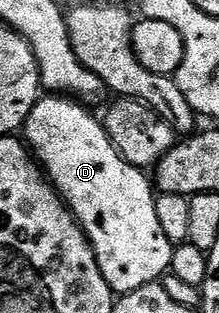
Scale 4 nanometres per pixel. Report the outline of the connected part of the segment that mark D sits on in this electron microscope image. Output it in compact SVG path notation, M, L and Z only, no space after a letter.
M42 97L32 109L32 113L28 117L24 128L24 139L28 144L29 150L32 152L33 158L40 164L43 172L48 176L49 182L53 183L55 191L66 201L66 206L70 208L70 212L74 214L74 218L78 220L82 230L90 239L90 244L94 250L96 261L100 265L100 273L104 273L104 281L108 281L108 285L114 290L115 296L121 297L132 293L136 289L140 289L149 283L159 282L171 270L174 261L175 244L168 241L168 237L164 237L164 229L160 229L160 220L156 218L156 198L155 188L152 186L151 180L148 178L147 172L140 167L128 165L128 161L124 161L124 157L120 157L120 153L116 153L116 149L112 145L112 141L108 137L103 120L93 115L89 106L83 105L81 102L75 101L70 97Z

